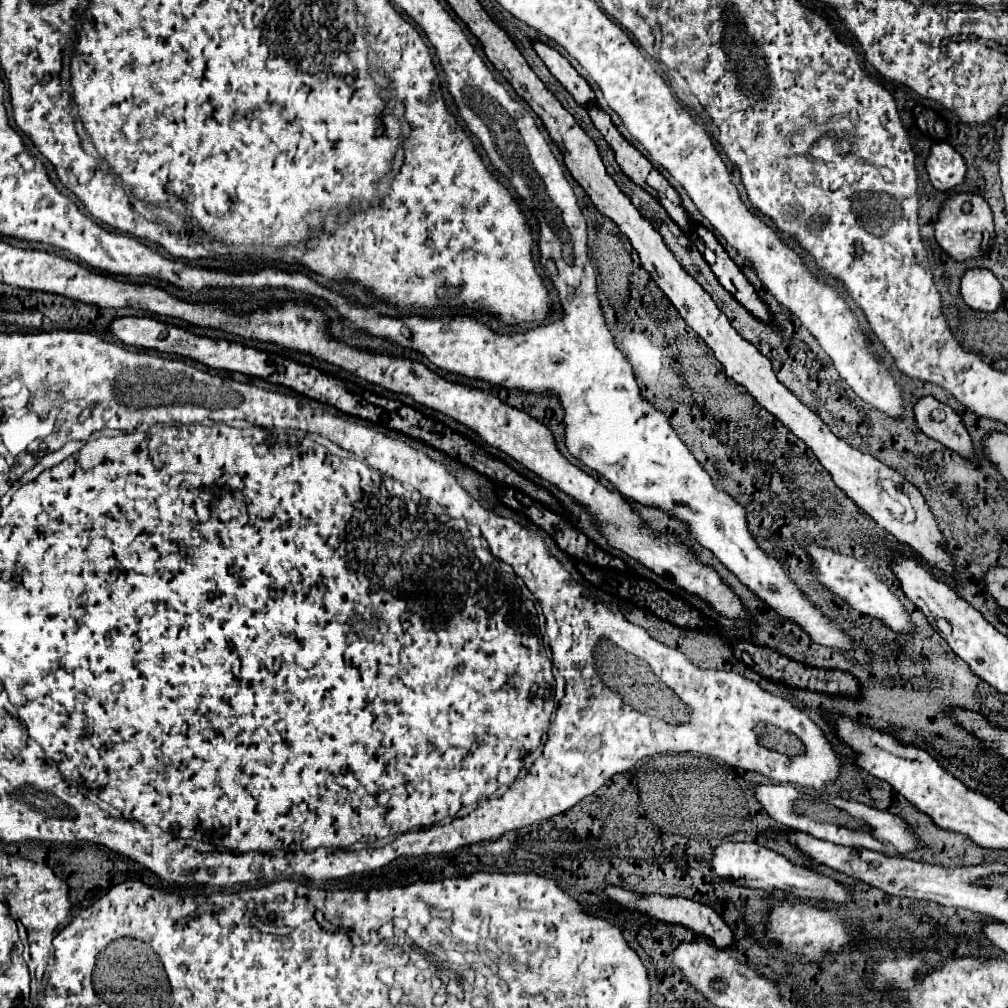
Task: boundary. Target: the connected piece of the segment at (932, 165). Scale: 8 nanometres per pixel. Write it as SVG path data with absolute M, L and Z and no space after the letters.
M944 141L932 145L926 169L934 189L938 191L950 191L966 179L966 163L962 155Z

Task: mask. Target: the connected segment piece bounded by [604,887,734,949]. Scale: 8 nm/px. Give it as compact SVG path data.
M606 887L604 891L606 897L618 901L624 909L628 911L640 911L640 913L646 913L648 917L654 917L654 919L660 919L660 921L668 921L668 923L680 923L688 929L692 929L694 933L698 935L704 935L704 937L710 937L720 949L726 949L734 943L734 933L732 929L722 921L722 917L708 905L702 905L702 903L696 903L696 901L690 901L690 899L684 899L684 897L662 897L662 895L650 895L650 897L642 897L638 893L632 893L632 891L626 891L622 887Z

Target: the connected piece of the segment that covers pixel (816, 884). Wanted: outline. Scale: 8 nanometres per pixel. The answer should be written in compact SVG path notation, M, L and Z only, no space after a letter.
M720 843L712 851L712 869L718 877L732 881L734 885L750 887L750 889L764 889L764 891L790 891L798 897L816 897L816 899L832 899L838 903L844 903L848 899L848 891L838 881L824 877L820 873L814 873L806 867L792 865L786 857L778 855L776 851L770 851L758 843Z

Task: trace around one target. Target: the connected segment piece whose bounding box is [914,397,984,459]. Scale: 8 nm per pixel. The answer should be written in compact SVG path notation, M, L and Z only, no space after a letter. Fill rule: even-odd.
M924 397L916 403L914 407L914 417L918 427L932 439L940 441L942 445L946 445L948 449L960 453L964 459L976 459L976 457L984 457L982 449L976 449L960 415L936 401L934 397Z

